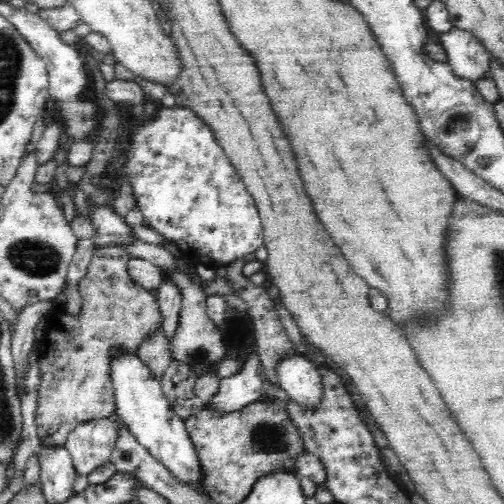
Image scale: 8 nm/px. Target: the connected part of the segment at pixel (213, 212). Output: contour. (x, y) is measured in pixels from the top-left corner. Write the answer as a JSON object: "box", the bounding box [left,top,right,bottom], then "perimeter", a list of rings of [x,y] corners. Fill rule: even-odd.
{"box":[124,106,263,268],"perimeter":[[[181,106],[162,108],[154,120],[136,126],[130,132],[124,170],[134,188],[135,206],[141,210],[144,224],[160,232],[169,242],[176,242],[190,263],[211,268],[228,266],[263,246],[262,223],[254,199],[244,188],[212,129],[194,111]]]}

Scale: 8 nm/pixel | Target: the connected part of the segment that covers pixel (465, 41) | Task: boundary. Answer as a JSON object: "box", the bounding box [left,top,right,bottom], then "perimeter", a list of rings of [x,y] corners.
{"box":[440,27,491,83],"perimeter":[[[453,27],[450,32],[440,36],[440,46],[446,53],[446,62],[454,75],[474,83],[491,76],[490,53],[470,32]]]}

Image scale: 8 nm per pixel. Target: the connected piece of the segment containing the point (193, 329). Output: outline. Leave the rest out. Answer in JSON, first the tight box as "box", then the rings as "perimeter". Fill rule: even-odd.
{"box":[169,272,225,376],"perimeter":[[[175,272],[174,276],[169,277],[180,289],[182,295],[179,324],[169,344],[172,358],[179,362],[185,362],[196,373],[196,376],[212,374],[212,364],[225,358],[225,344],[222,341],[222,333],[216,328],[214,321],[208,317],[206,307],[208,296],[202,287],[193,284],[184,272]]]}

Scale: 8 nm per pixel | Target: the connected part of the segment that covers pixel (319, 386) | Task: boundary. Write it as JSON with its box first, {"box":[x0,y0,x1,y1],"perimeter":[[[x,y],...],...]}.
{"box":[277,354,324,408],"perimeter":[[[298,354],[281,360],[277,368],[280,388],[291,401],[306,408],[320,404],[324,386],[319,368],[312,361]]]}

